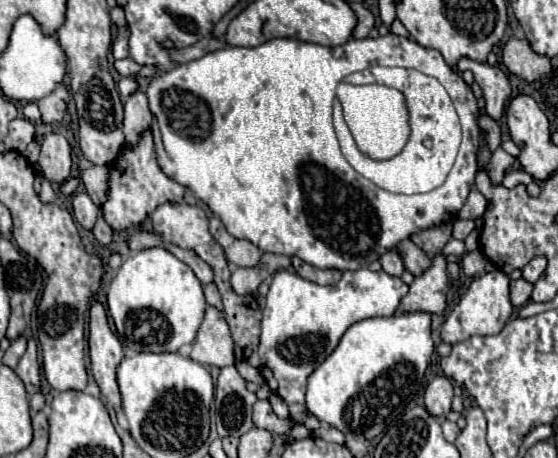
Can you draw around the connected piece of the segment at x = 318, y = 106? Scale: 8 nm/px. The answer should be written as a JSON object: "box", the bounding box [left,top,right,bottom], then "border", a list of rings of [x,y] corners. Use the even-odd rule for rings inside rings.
{"box":[145,34,481,268],"border":[[[395,34],[379,36],[375,40],[351,38],[349,42],[335,48],[291,38],[273,38],[251,48],[225,46],[197,60],[179,64],[165,74],[153,76],[145,94],[155,116],[153,138],[157,160],[163,172],[171,180],[189,188],[195,198],[203,200],[213,210],[213,214],[223,220],[231,236],[251,240],[263,252],[297,256],[315,268],[365,268],[411,234],[441,220],[453,220],[475,182],[481,132],[477,126],[479,108],[471,88],[445,64],[439,52],[423,48],[417,42]],[[373,62],[389,62],[391,66],[413,62],[415,70],[437,78],[453,100],[461,122],[463,140],[447,182],[431,192],[405,196],[381,190],[357,174],[341,154],[331,118],[333,98],[341,100],[345,122],[357,146],[371,158],[391,158],[405,144],[409,128],[401,94],[385,86],[353,86],[341,80],[353,72],[369,68]]]}

